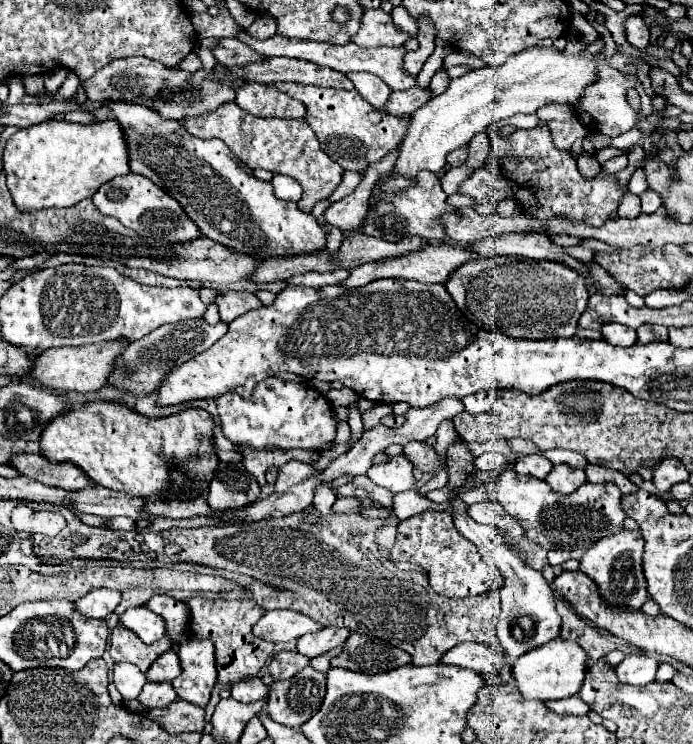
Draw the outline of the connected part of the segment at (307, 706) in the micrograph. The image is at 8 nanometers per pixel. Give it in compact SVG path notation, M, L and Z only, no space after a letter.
M306 666L290 680L274 682L270 686L266 710L278 724L300 728L322 706L326 694L326 674Z

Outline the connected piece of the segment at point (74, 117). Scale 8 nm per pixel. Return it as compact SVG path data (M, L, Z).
M74 111L68 112L66 114L57 114L52 119L65 120L68 122L83 123L83 124L94 123L96 121L95 117L92 114L84 111Z

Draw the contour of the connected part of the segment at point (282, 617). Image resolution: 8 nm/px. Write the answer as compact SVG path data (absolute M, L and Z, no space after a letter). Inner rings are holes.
M270 610L254 626L254 636L270 642L288 642L304 634L322 630L320 622L314 622L310 616L304 616L294 610Z

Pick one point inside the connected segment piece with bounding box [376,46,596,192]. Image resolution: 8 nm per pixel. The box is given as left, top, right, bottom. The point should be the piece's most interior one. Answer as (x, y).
(533, 78)

